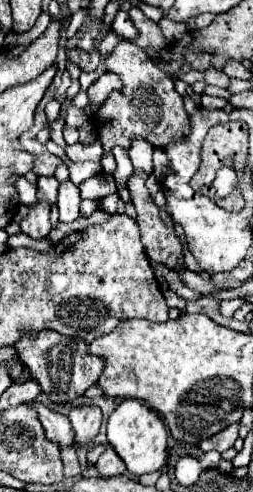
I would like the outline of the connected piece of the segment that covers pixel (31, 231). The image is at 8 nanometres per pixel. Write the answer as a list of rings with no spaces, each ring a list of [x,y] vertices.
[[[35,204],[33,208],[29,208],[29,216],[21,222],[21,232],[37,240],[47,238],[51,232],[49,212],[51,208],[47,204]]]

